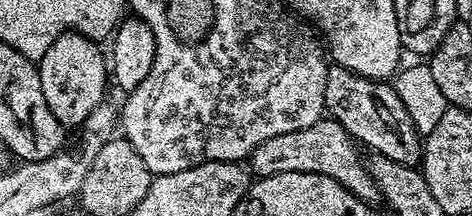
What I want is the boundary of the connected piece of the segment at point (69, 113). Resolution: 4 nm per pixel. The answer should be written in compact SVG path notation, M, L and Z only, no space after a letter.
M69 31L60 33L54 43L48 45L46 55L38 62L42 91L46 95L46 103L50 103L50 111L65 127L79 127L84 120L106 99L104 93L110 89L110 65L100 54L101 46L81 33Z

